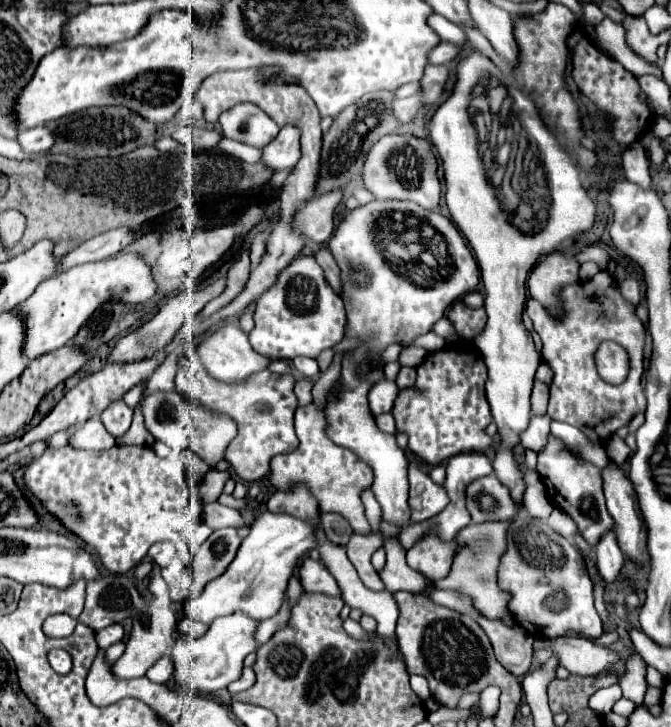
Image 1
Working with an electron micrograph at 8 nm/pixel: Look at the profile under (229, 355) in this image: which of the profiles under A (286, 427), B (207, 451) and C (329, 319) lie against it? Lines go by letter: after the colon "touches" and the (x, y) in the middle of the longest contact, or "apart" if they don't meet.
A: touches (225, 381)
B: apart
C: touches (256, 350)

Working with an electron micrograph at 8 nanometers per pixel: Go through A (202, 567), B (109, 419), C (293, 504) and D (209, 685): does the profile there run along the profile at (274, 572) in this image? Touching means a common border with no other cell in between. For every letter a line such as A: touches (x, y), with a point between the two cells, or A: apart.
A: touches (227, 567)
B: apart
C: touches (291, 514)
D: touches (237, 610)

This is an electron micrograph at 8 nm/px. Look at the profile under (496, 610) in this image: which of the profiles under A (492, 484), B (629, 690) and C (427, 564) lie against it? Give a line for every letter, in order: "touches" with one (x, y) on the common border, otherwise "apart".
A: touches (491, 520)
B: apart
C: touches (451, 562)

